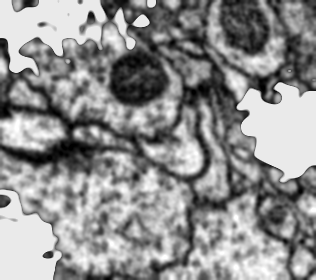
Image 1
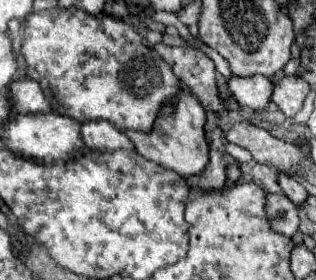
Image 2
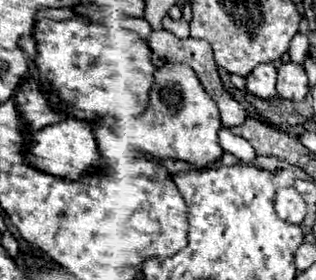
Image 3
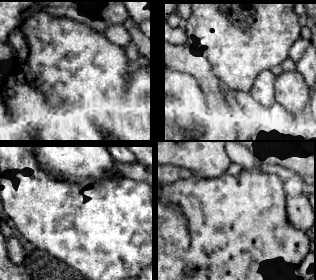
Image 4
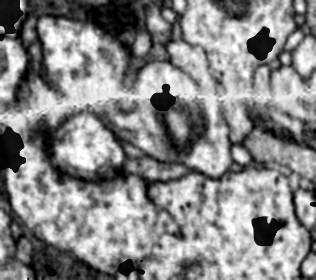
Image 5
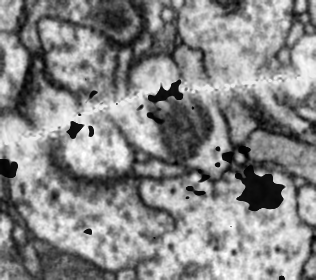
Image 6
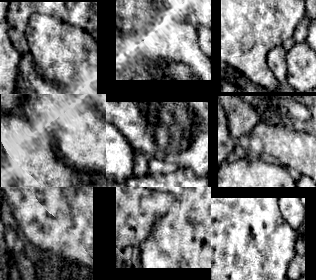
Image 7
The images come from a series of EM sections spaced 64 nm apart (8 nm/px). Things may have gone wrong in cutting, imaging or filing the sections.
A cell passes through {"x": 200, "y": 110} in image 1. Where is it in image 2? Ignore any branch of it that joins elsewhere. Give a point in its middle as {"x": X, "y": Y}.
{"x": 214, "y": 179}

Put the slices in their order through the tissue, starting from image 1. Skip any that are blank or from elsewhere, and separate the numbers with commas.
1, 2, 3, 4, 5, 6, 7

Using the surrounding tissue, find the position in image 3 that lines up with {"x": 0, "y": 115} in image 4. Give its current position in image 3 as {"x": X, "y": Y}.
{"x": 15, "y": 118}

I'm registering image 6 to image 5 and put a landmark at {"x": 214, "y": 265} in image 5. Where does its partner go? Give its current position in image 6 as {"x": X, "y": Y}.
{"x": 214, "y": 264}

